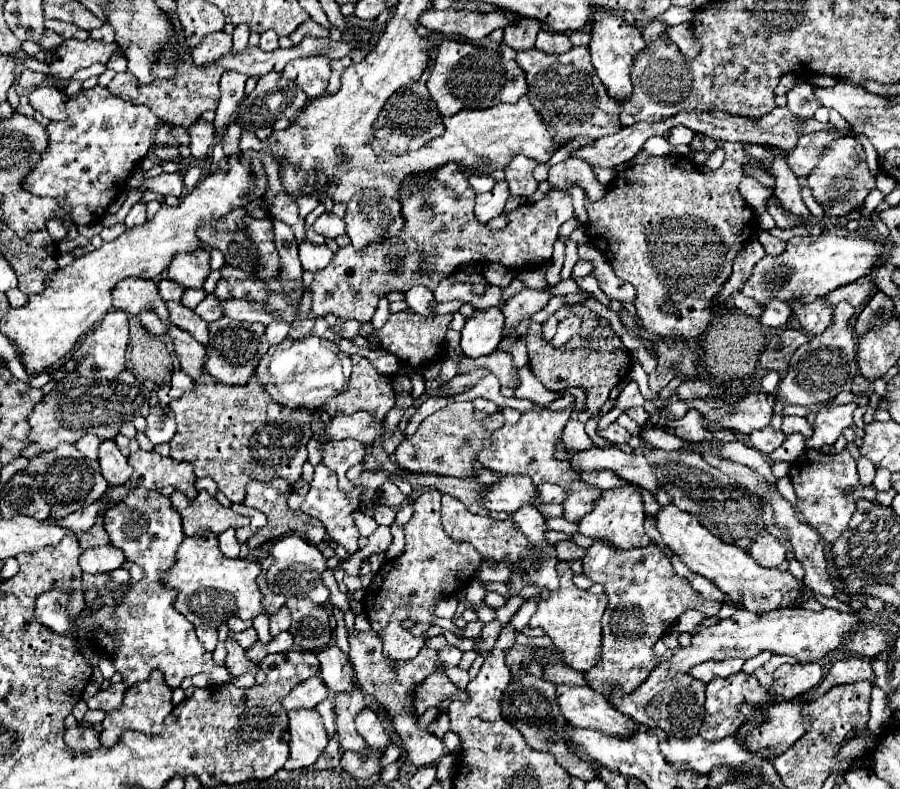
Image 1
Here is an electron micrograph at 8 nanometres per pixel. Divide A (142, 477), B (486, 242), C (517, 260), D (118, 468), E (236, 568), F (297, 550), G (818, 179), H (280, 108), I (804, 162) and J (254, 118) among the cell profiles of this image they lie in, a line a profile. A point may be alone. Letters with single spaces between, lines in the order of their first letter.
A
B C
D
E
F
G
H J
I

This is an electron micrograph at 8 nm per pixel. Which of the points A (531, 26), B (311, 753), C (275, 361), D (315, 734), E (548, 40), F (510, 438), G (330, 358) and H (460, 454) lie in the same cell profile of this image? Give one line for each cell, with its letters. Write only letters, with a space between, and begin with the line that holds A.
A
B D
C G
E
F
H

